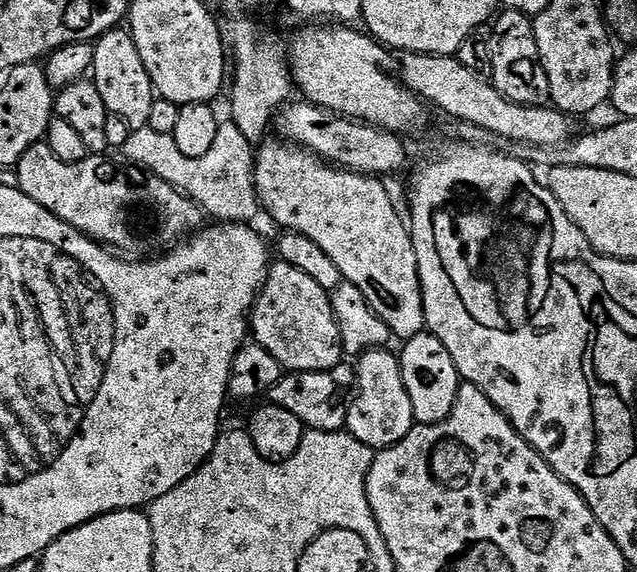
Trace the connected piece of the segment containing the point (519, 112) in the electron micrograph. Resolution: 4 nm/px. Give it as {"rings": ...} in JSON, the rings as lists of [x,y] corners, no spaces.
{"rings":[[[400,52],[395,61],[399,68],[398,80],[409,92],[422,99],[428,106],[436,105],[448,118],[465,119],[465,123],[474,123],[493,131],[497,138],[520,141],[522,145],[556,145],[572,136],[573,129],[568,114],[554,107],[542,105],[518,105],[506,101],[490,80],[478,77],[475,69],[465,67],[458,56],[438,57],[432,53]]]}

